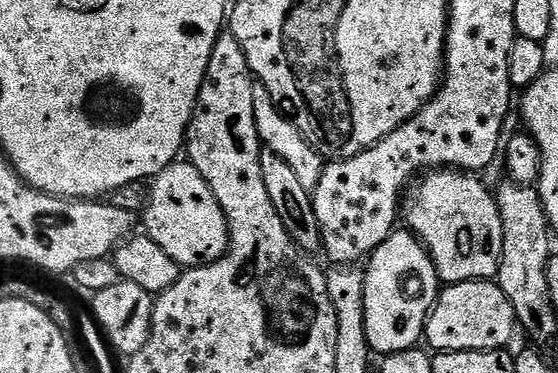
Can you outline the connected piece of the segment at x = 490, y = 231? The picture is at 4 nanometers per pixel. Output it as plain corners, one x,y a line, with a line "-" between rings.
438,169
427,174
423,183
415,182
404,195
404,223
421,240
443,284
490,281
497,276
504,229
500,225
498,200
481,183
481,178
457,169

